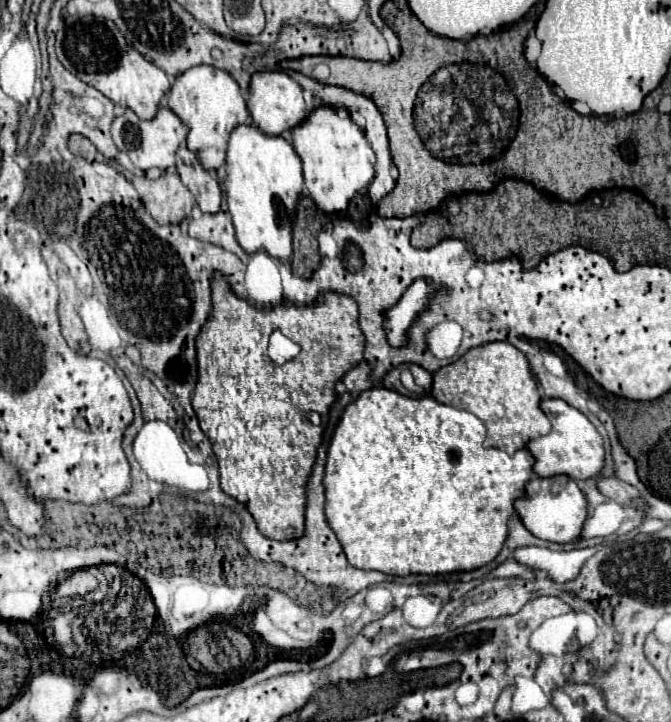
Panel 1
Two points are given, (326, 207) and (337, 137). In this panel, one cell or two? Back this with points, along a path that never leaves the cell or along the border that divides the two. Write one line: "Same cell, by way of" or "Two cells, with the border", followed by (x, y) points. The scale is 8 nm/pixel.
Same cell, by way of (336, 193), (328, 146)

